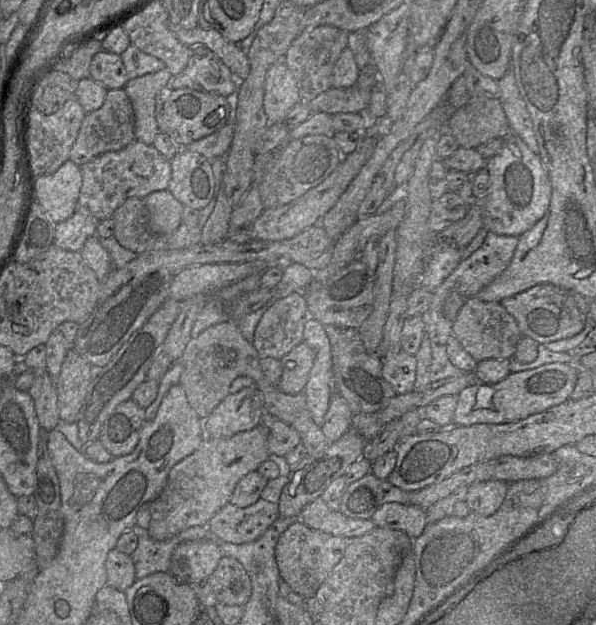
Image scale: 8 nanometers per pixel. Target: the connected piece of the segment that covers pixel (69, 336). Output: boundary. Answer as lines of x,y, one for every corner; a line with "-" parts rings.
66,321
57,326
44,344
46,348
45,370
51,379
59,376
67,352
73,347
79,324

